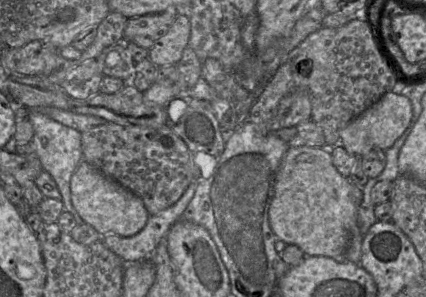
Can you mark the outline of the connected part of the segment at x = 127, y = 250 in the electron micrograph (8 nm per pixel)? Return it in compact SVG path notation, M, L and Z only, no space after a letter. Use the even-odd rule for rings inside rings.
M193 180L175 204L157 214L149 215L144 228L134 236L102 235L101 242L125 263L150 260L171 227L182 218L198 184L199 181Z

